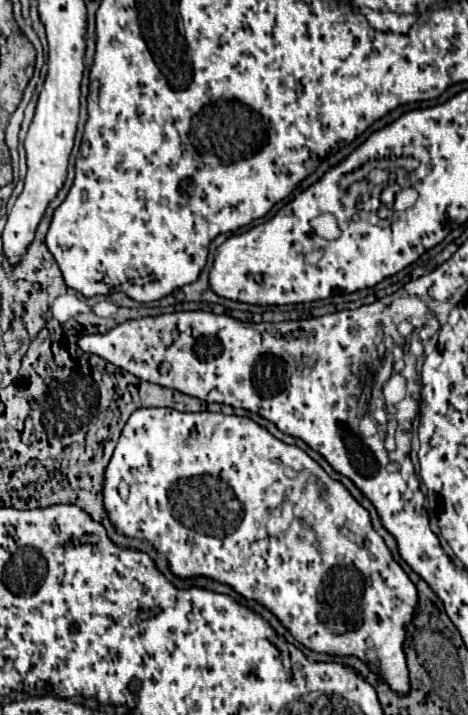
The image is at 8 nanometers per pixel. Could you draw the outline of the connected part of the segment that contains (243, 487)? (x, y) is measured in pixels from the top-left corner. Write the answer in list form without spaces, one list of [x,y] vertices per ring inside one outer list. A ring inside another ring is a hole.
[[[155,407],[155,409],[137,409],[131,417],[129,417],[129,421],[127,421],[127,425],[123,427],[123,433],[121,433],[121,437],[119,437],[119,443],[117,443],[117,447],[115,447],[115,453],[113,453],[113,457],[111,457],[111,461],[109,461],[109,465],[107,465],[107,481],[105,481],[105,487],[103,487],[103,495],[105,495],[105,509],[107,509],[107,513],[109,513],[109,517],[111,517],[111,521],[113,521],[113,525],[123,533],[123,535],[127,535],[127,537],[137,537],[137,539],[147,539],[149,543],[153,543],[153,547],[157,549],[157,551],[165,551],[167,553],[167,561],[169,561],[169,567],[171,567],[171,571],[177,575],[177,577],[195,577],[195,575],[205,575],[205,577],[211,577],[211,579],[215,579],[215,581],[219,581],[219,583],[227,583],[227,585],[231,585],[239,595],[243,595],[245,599],[255,599],[255,601],[259,601],[261,605],[265,605],[269,611],[273,611],[277,617],[279,617],[279,621],[291,631],[291,635],[301,643],[301,645],[305,645],[307,649],[311,649],[311,651],[317,651],[317,653],[329,653],[329,655],[355,655],[355,657],[359,657],[359,659],[363,659],[365,663],[369,663],[369,667],[371,669],[375,669],[375,673],[379,673],[389,685],[391,685],[391,689],[395,689],[397,693],[407,693],[409,691],[409,681],[407,681],[407,665],[405,665],[405,657],[403,657],[403,625],[407,625],[407,621],[411,621],[411,617],[413,617],[413,611],[415,611],[415,601],[417,601],[417,589],[415,589],[415,585],[411,583],[411,579],[407,577],[407,573],[401,569],[401,565],[393,559],[393,555],[391,555],[391,551],[387,549],[387,545],[385,545],[385,541],[381,539],[381,535],[371,527],[371,519],[369,519],[369,513],[351,497],[351,493],[339,483],[339,481],[333,481],[305,451],[301,451],[299,447],[295,447],[295,445],[287,445],[287,443],[283,443],[283,441],[279,441],[279,439],[275,439],[267,429],[263,429],[263,427],[259,427],[257,423],[253,423],[251,419],[247,419],[247,417],[237,417],[237,415],[221,415],[221,413],[181,413],[181,411],[177,411],[177,409],[169,409],[169,407]],[[289,503],[291,503],[291,507],[293,507],[293,521],[291,521],[291,525],[289,525],[289,529],[287,531],[279,531],[279,533],[271,533],[269,529],[267,529],[267,523],[269,523],[269,519],[275,519],[275,517],[279,517],[279,515],[283,515],[283,509],[285,509],[285,505],[287,505],[287,509],[289,509]]]

